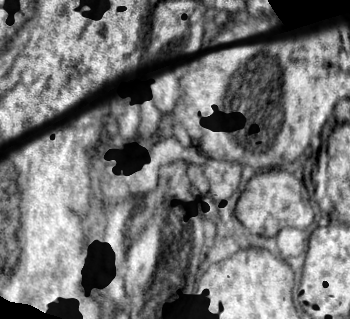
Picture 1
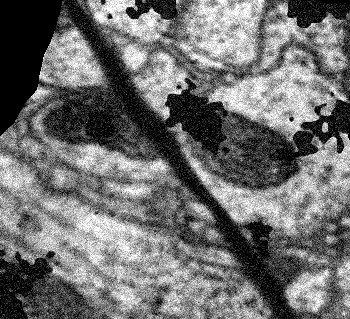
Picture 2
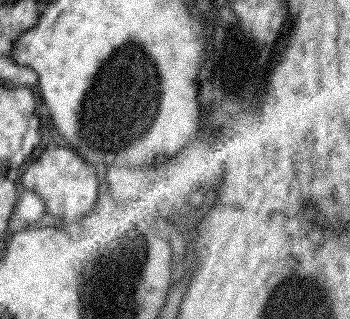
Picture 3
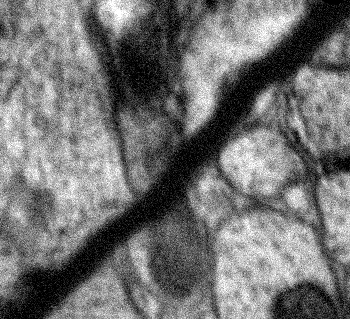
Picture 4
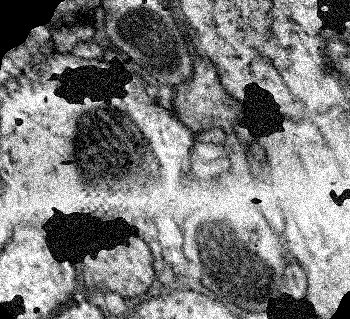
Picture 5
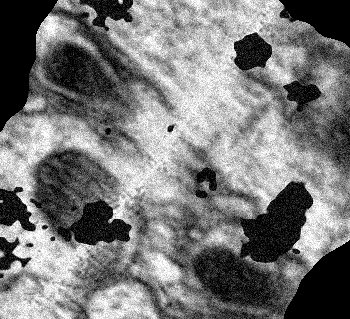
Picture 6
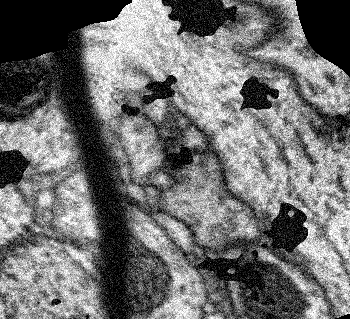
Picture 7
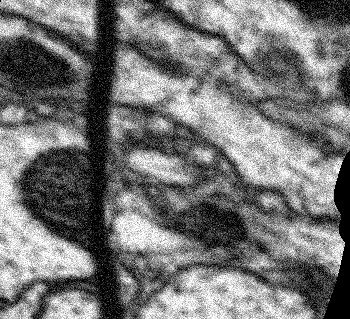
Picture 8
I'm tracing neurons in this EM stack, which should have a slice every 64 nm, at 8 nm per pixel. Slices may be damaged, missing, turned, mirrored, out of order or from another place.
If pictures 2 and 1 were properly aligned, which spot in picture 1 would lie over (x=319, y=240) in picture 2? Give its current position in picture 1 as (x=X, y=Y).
(x=218, y=22)

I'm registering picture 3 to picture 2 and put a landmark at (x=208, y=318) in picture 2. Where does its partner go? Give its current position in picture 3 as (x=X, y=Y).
(x=305, y=174)

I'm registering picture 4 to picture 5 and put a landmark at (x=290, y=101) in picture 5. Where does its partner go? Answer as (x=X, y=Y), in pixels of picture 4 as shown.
(x=88, y=197)

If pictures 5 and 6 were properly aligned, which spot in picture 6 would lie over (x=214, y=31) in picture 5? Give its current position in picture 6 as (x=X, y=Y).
(x=144, y=52)

